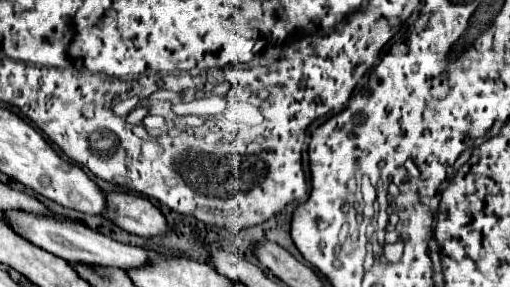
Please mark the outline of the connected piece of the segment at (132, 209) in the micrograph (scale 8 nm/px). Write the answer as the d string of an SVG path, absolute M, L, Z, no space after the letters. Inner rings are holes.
M106 193L106 199L108 209L104 217L114 221L124 231L140 237L162 237L170 231L160 209L148 199L128 193Z

